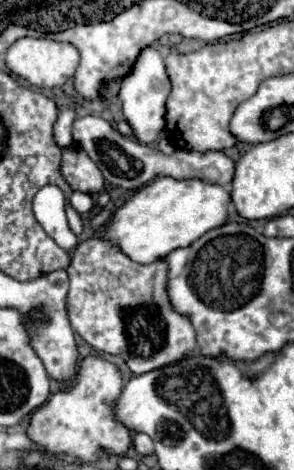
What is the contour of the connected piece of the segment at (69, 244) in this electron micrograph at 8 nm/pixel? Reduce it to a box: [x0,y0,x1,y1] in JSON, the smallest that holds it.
[34,185,78,251]

